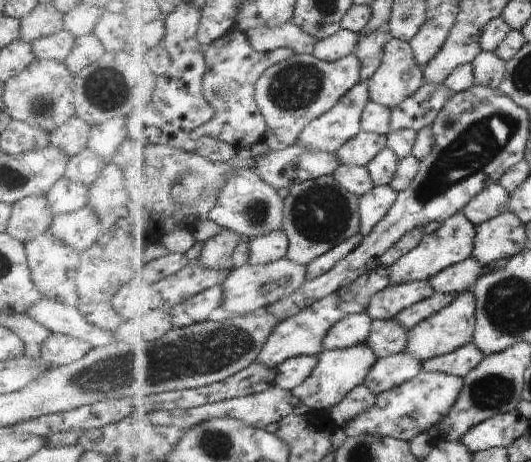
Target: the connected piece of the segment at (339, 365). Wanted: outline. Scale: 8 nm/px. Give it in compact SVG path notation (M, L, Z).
M368 342L343 350L325 350L319 355L319 358L316 372L303 385L299 385L293 391L297 398L310 406L311 410L328 413L335 409L340 402L343 402L349 393L352 393L358 386L365 384L369 374L372 373L373 367L380 359Z

